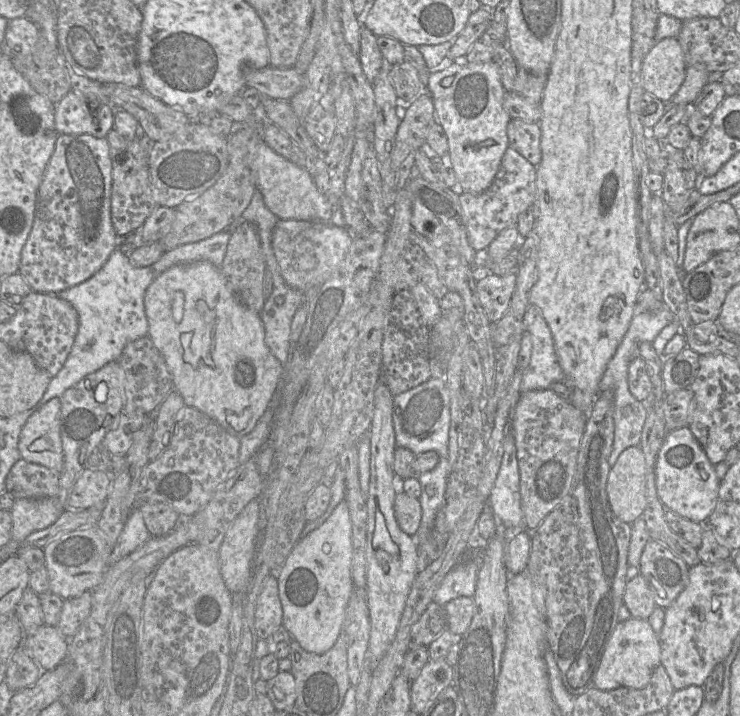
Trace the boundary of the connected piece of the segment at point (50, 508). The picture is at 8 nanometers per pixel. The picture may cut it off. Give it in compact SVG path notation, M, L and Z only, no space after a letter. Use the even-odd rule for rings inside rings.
M58 497L15 499L10 510L13 523L11 540L22 542L31 533L49 527L64 510Z

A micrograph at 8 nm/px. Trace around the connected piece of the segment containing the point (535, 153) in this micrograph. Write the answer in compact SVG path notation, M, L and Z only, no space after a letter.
M510 120L507 125L509 147L513 148L533 166L542 161L541 128L539 123Z

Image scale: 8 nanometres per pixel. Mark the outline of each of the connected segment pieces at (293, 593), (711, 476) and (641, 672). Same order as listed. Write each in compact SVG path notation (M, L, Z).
M345 500L341 501L318 528L302 536L279 571L273 571L283 609L282 625L307 652L323 654L337 641L345 619L345 611L355 589L352 575L352 525Z
M685 426L668 432L656 463L656 488L664 507L689 520L705 524L715 508L719 484L715 466L690 428Z
M631 617L619 622L606 645L594 686L601 690L643 688L650 682L655 668L660 664L660 658L659 636L647 620Z

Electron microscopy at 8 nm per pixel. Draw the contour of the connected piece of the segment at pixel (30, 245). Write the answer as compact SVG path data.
M60 134L38 190L35 219L22 249L19 273L32 291L56 294L92 277L121 243L111 220L112 162L107 138Z

